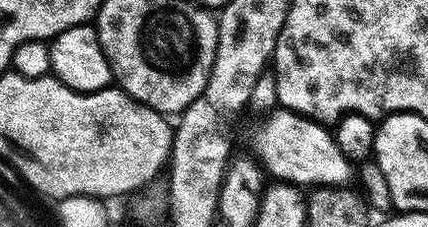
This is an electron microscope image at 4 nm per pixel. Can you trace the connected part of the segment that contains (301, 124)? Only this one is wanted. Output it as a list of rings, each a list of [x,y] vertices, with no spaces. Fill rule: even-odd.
[[[281,107],[275,108],[266,120],[264,129],[258,135],[258,151],[264,157],[262,161],[271,178],[299,187],[342,187],[347,184],[345,181],[349,177],[351,179],[352,162],[342,154],[340,147],[334,142],[333,132],[325,124]]]

